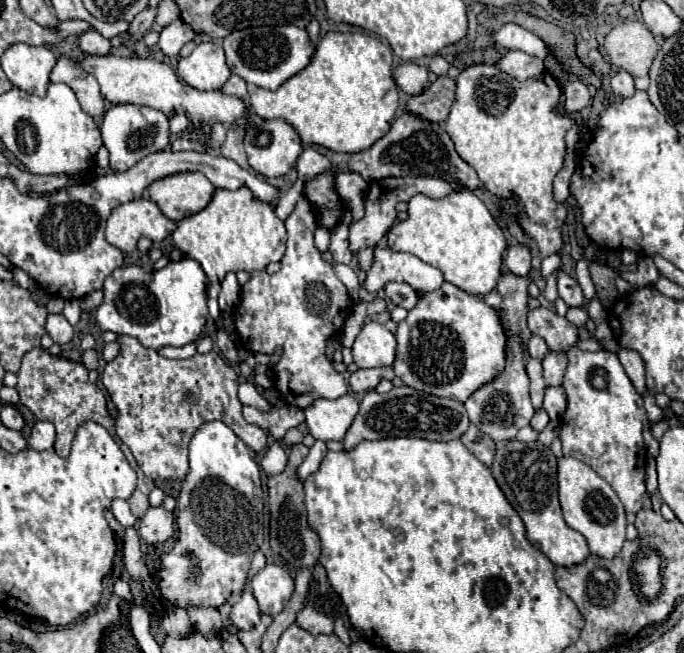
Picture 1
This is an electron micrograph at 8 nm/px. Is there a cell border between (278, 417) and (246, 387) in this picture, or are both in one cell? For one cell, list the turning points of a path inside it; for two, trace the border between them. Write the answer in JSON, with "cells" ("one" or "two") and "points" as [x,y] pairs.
{"cells":"two","points":[[243,405],[253,406],[254,408],[259,408],[263,411],[269,410],[271,407]]}

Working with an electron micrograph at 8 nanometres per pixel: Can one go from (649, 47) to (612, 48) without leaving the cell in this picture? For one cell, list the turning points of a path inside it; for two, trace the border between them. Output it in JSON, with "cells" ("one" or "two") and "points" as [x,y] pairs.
{"cells":"one","points":[[630,51]]}

